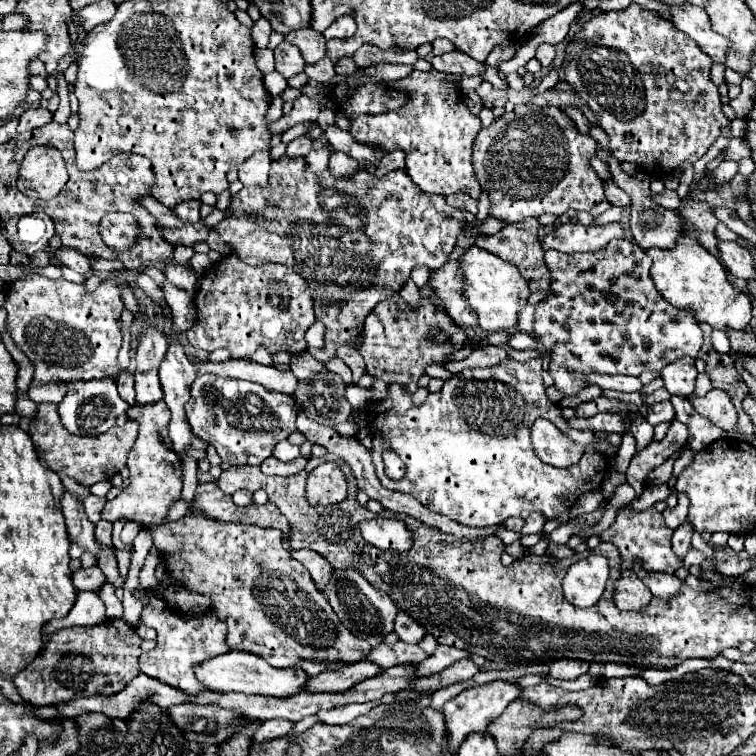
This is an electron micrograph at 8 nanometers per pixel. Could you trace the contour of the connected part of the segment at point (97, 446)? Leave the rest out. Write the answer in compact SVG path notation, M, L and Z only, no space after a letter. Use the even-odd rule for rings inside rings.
M39 403L37 415L29 425L29 435L33 439L37 453L45 461L45 465L55 473L73 477L77 483L85 487L91 487L93 483L99 483L99 481L109 481L117 473L121 473L127 461L127 453L137 439L137 431L139 431L137 421L127 419L123 427L115 425L100 435L75 435L63 427L57 407L59 403Z

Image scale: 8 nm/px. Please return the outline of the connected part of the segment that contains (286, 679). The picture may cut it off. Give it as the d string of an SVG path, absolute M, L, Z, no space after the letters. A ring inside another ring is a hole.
M227 651L225 655L217 655L201 665L195 667L197 679L213 691L227 693L227 691L239 691L245 695L269 695L269 697L291 697L301 691L303 683L307 681L305 671L301 669L277 669L269 663L265 663L261 657L245 651Z

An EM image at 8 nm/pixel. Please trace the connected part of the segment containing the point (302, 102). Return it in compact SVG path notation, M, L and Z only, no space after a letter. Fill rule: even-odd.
M301 95L293 103L293 113L283 115L279 121L275 121L271 125L271 131L273 131L273 135L283 133L283 131L287 131L289 127L293 127L293 125L297 125L301 121L315 121L317 115L319 115L319 103L315 99L311 99L311 97L307 97L307 95Z

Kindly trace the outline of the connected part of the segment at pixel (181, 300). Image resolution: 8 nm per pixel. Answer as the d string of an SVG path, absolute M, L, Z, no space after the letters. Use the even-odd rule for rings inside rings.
M165 281L163 291L165 291L165 299L171 307L171 329L181 331L181 329L192 327L195 324L195 301L185 291L173 287L169 281ZM187 323L189 323L189 327L187 327Z

